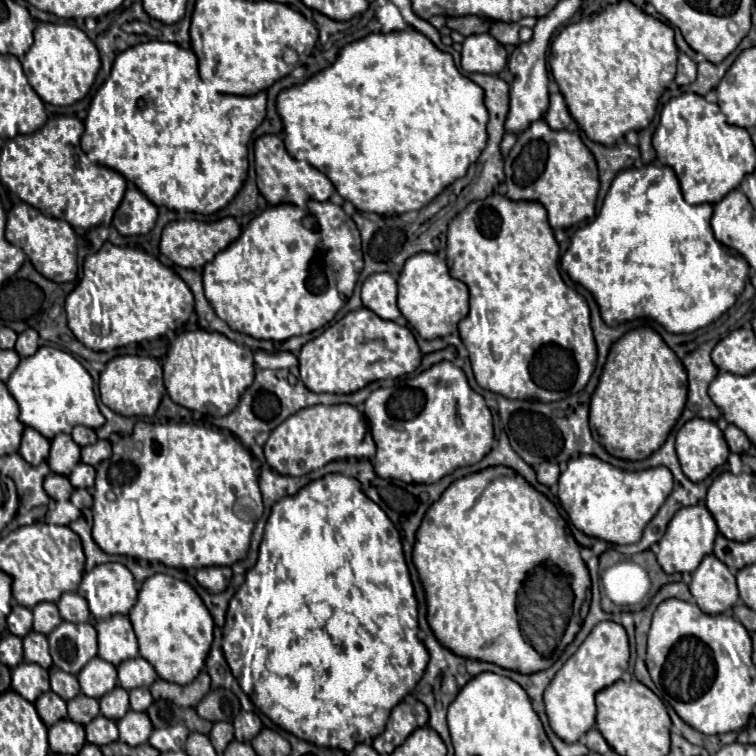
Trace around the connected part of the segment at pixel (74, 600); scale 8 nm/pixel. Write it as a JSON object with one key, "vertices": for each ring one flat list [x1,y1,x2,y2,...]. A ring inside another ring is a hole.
{"vertices":[[68,592,64,594,58,602,56,602,62,620,66,622,88,622,90,620,90,610,86,600,76,594,76,592]]}

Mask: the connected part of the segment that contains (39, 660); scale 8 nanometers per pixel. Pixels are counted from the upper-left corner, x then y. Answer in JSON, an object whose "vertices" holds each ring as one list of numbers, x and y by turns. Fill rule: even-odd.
{"vertices":[[30,632,22,642,24,642,24,660,26,662,40,664,42,668,52,666,52,658,50,658,50,652,48,652,48,640,46,640,44,634]]}

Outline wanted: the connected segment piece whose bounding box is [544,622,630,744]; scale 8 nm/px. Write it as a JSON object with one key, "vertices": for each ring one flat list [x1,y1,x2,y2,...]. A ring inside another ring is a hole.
{"vertices":[[600,622,576,650,576,654,558,670,552,684,544,692,546,716,550,728,568,744,580,740,596,724,594,696,602,688,614,684,628,670,628,636,626,630,616,622]]}

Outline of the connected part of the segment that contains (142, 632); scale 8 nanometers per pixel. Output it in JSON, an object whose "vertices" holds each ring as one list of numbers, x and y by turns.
{"vertices":[[166,574,150,576,140,586,138,602,128,616,138,636,140,656,144,656,144,660,152,660,152,666,162,680,190,684,198,676,212,644,214,620,188,582]]}

